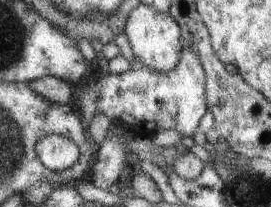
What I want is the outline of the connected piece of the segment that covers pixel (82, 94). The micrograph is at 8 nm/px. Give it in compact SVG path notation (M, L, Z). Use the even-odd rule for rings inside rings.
M187 48L181 55L181 63L173 72L163 74L140 66L123 74L108 73L103 79L96 74L91 81L76 87L76 108L82 118L89 123L96 111L102 111L123 128L138 135L151 135L165 129L192 137L202 117L208 113L206 103L206 79L208 79L201 57Z

